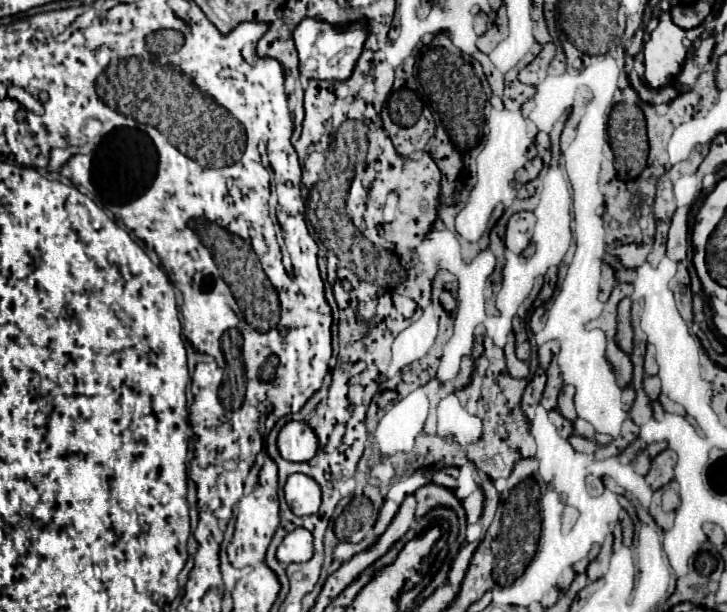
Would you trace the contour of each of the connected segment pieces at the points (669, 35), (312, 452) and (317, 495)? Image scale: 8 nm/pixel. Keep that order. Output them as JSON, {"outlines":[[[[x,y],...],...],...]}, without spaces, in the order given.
{"outlines":[[[[662,12],[658,26],[650,34],[650,40],[644,46],[646,58],[646,74],[644,80],[650,88],[662,88],[674,84],[680,64],[684,64],[688,50],[701,38],[704,25],[690,30],[674,28],[669,12]]],[[[288,422],[278,434],[278,450],[286,460],[308,462],[316,456],[318,438],[306,422]]],[[[292,474],[284,486],[286,502],[296,516],[310,516],[318,512],[322,490],[318,482],[306,474]]]]}

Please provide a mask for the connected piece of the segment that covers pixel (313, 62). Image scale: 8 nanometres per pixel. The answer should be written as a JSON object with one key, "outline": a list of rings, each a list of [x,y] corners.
{"outline":[[[304,18],[294,30],[294,42],[300,56],[300,74],[314,80],[334,80],[334,82],[348,80],[362,54],[366,38],[368,38],[368,26],[362,20],[344,26],[334,26],[324,20]]]}

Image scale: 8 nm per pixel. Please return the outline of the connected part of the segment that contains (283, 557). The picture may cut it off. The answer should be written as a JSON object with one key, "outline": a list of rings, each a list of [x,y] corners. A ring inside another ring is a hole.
{"outline":[[[296,528],[282,540],[276,554],[278,560],[284,564],[308,562],[314,554],[314,538],[306,528]]]}

